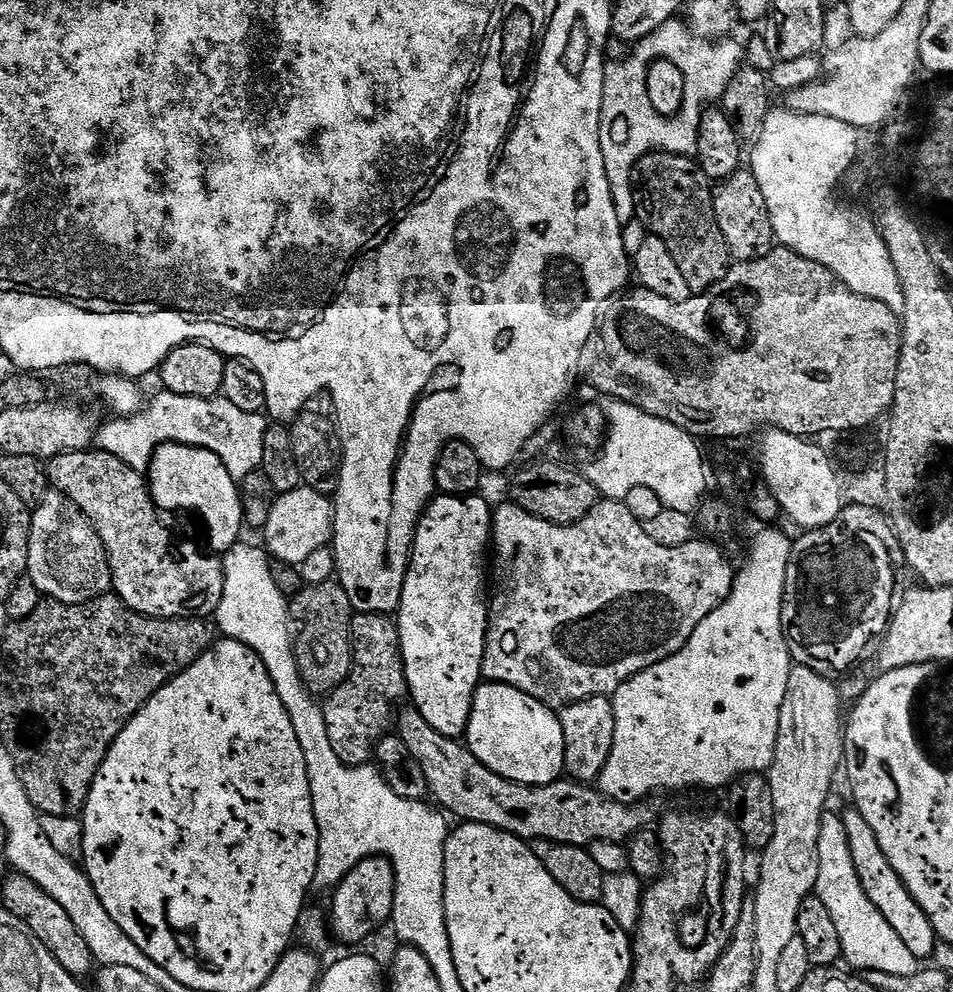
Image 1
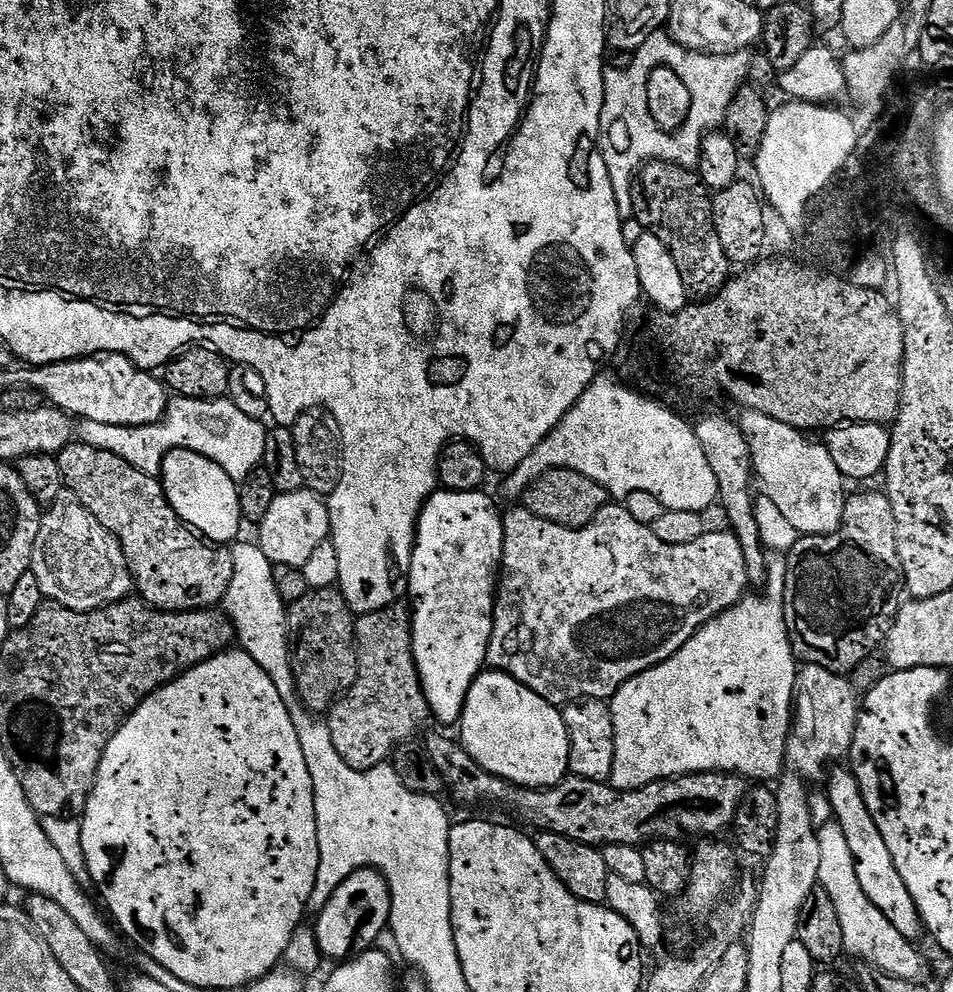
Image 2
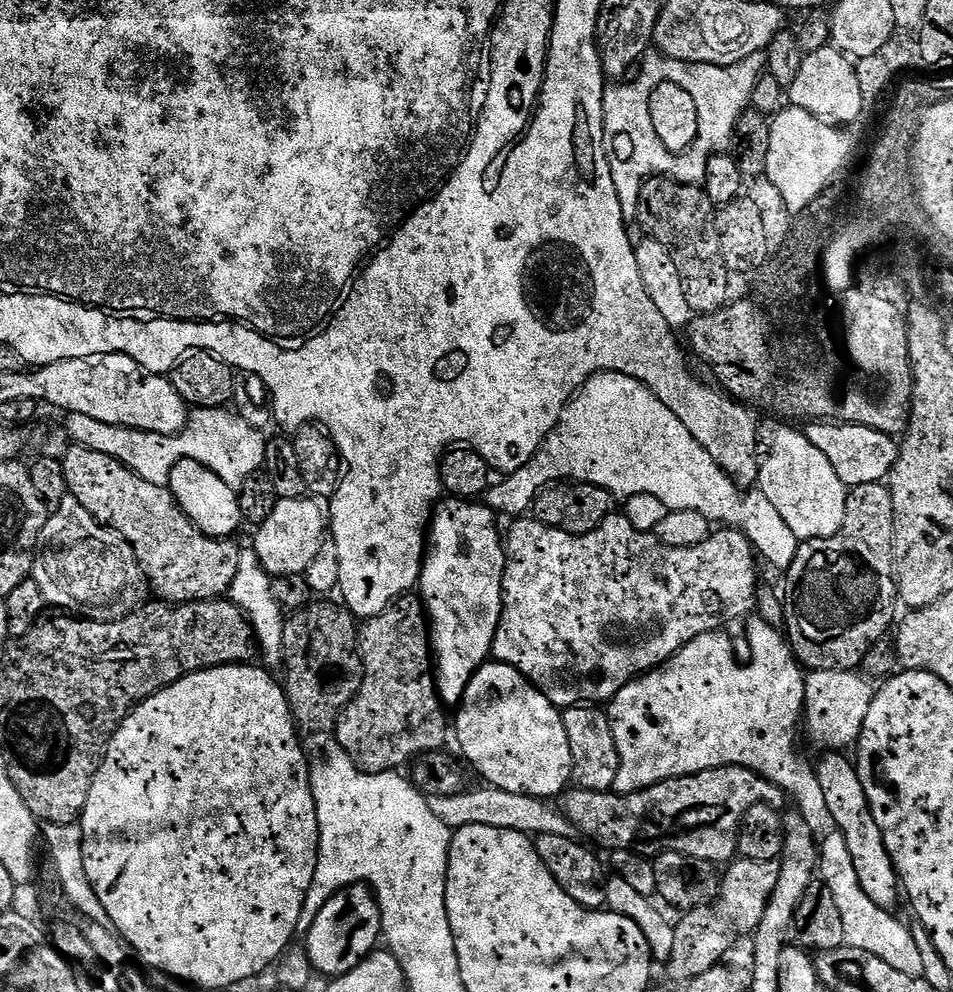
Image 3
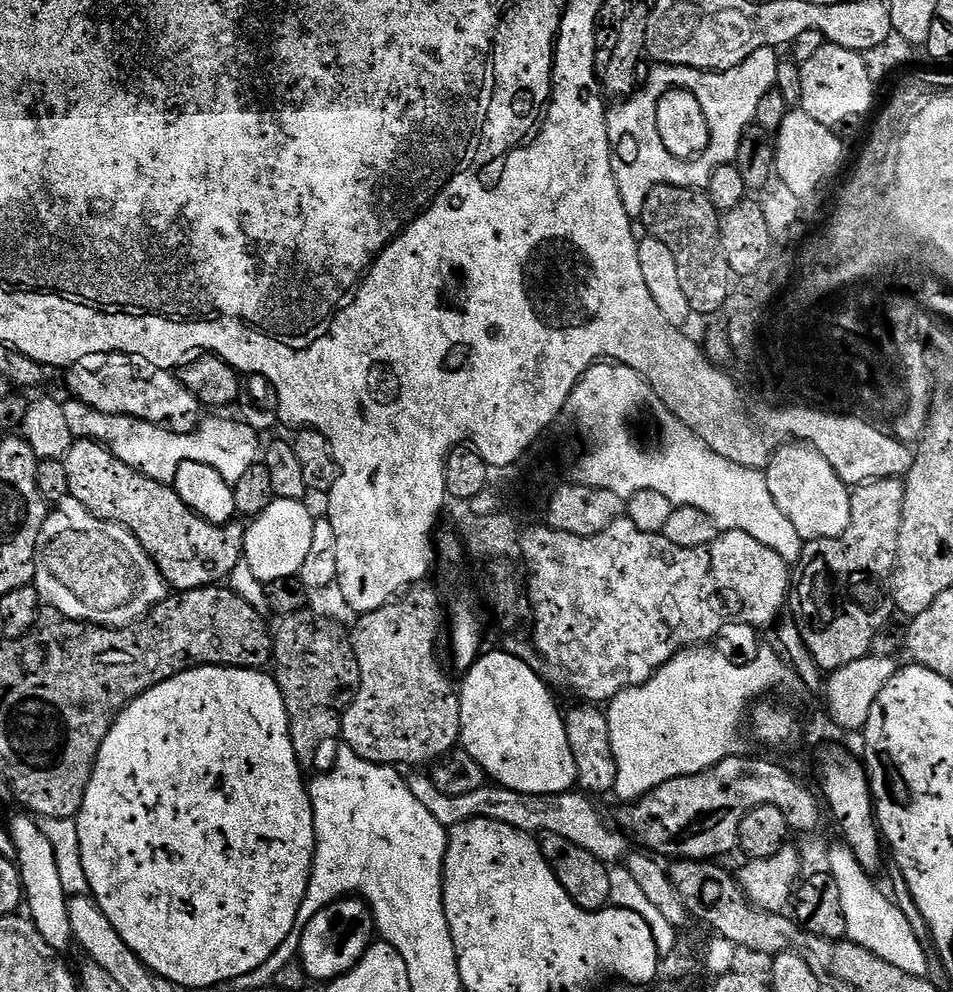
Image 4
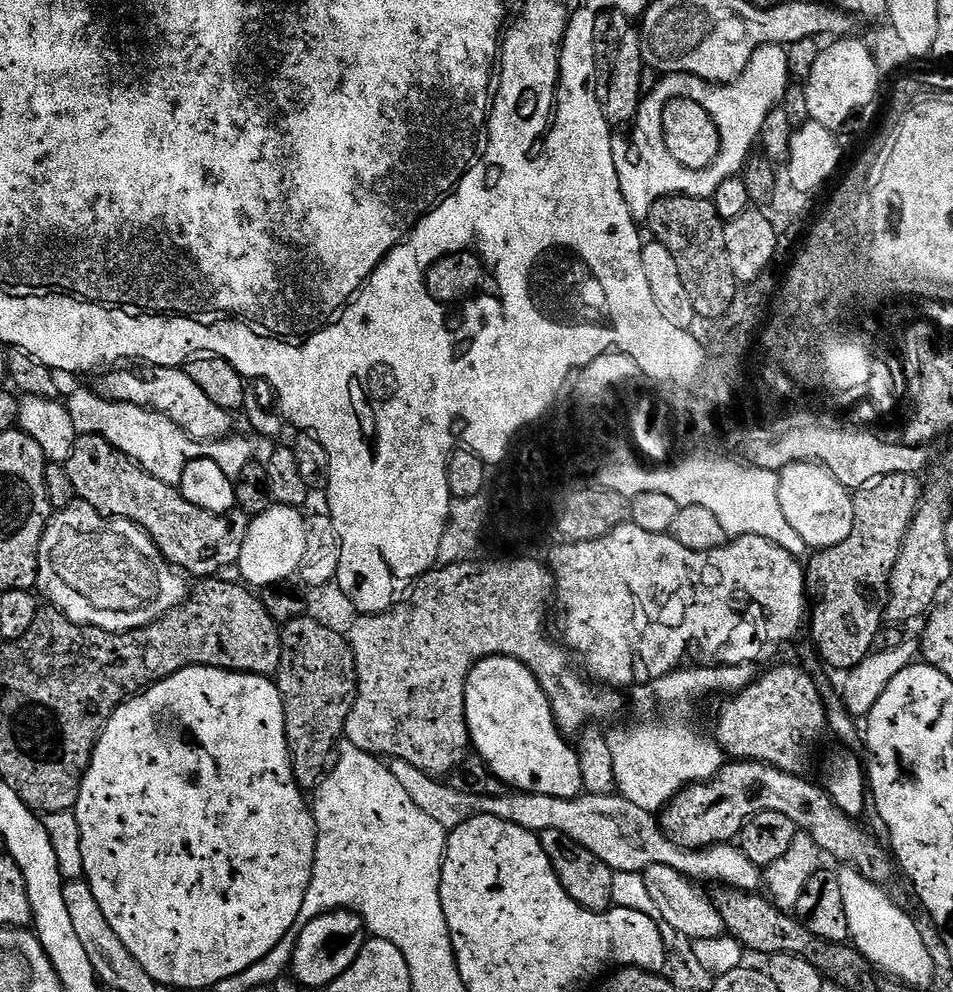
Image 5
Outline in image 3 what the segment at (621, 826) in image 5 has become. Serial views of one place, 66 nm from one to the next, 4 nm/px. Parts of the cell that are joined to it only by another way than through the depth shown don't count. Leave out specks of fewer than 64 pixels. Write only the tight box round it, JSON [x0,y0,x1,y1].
[428,786,572,836]

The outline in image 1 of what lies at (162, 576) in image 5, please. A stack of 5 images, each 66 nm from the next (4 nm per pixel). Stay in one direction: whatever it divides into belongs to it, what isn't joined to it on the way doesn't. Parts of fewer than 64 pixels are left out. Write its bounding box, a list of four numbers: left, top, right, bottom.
[26,490,113,604]

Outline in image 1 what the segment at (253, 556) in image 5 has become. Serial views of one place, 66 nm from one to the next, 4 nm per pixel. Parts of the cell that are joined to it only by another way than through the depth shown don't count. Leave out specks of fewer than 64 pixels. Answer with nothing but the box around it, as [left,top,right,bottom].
[262,486,334,564]

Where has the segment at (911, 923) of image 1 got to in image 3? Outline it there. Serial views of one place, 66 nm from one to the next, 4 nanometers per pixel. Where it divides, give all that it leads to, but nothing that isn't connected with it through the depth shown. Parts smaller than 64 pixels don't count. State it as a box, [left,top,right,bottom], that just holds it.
[814,750,902,909]

